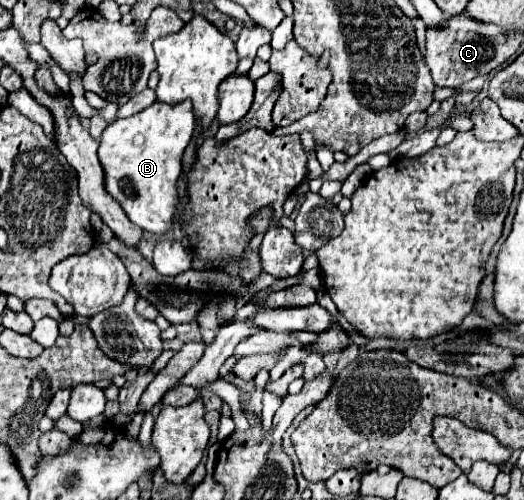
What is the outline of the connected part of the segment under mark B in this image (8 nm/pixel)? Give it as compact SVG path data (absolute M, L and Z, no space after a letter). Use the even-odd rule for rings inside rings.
M156 101L144 111L126 119L116 119L104 129L98 159L104 167L106 191L122 205L128 219L140 229L166 233L176 225L180 205L176 181L182 171L182 153L192 139L194 127L196 121L190 101L178 105Z

